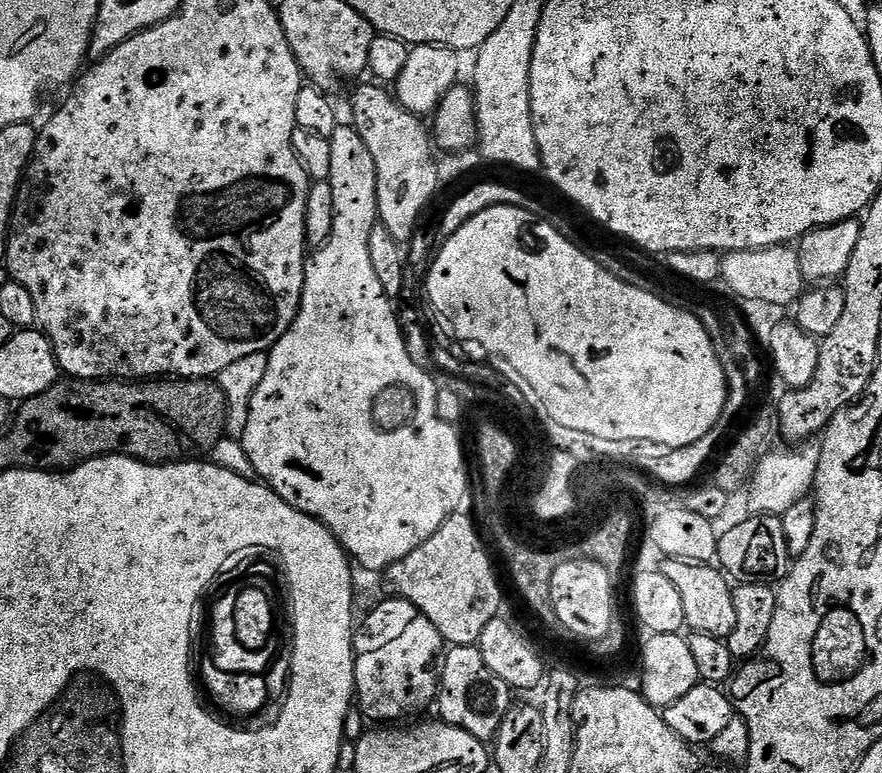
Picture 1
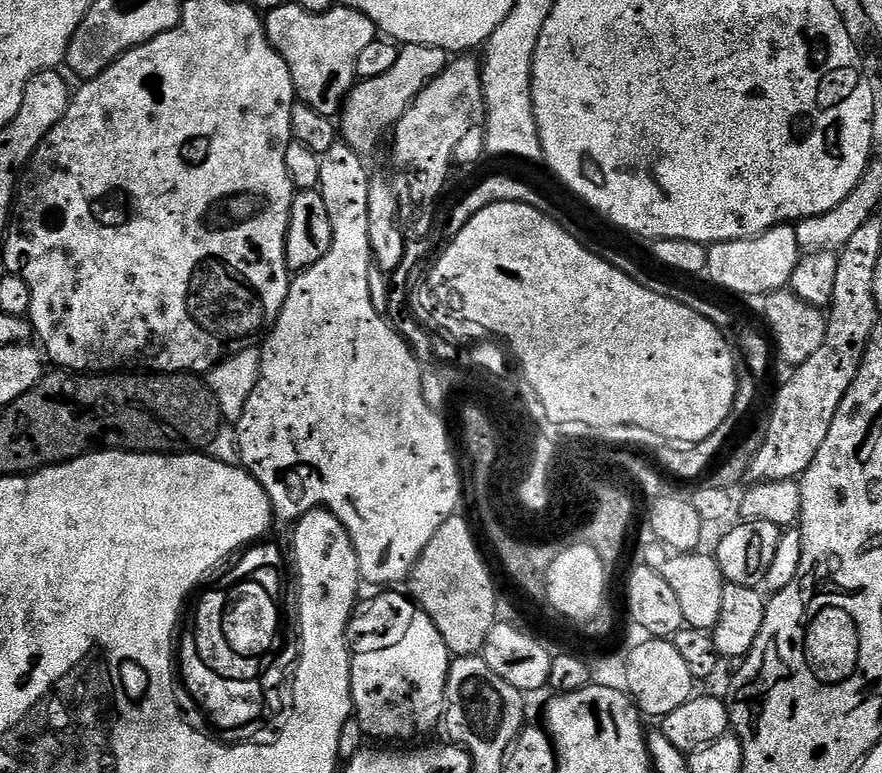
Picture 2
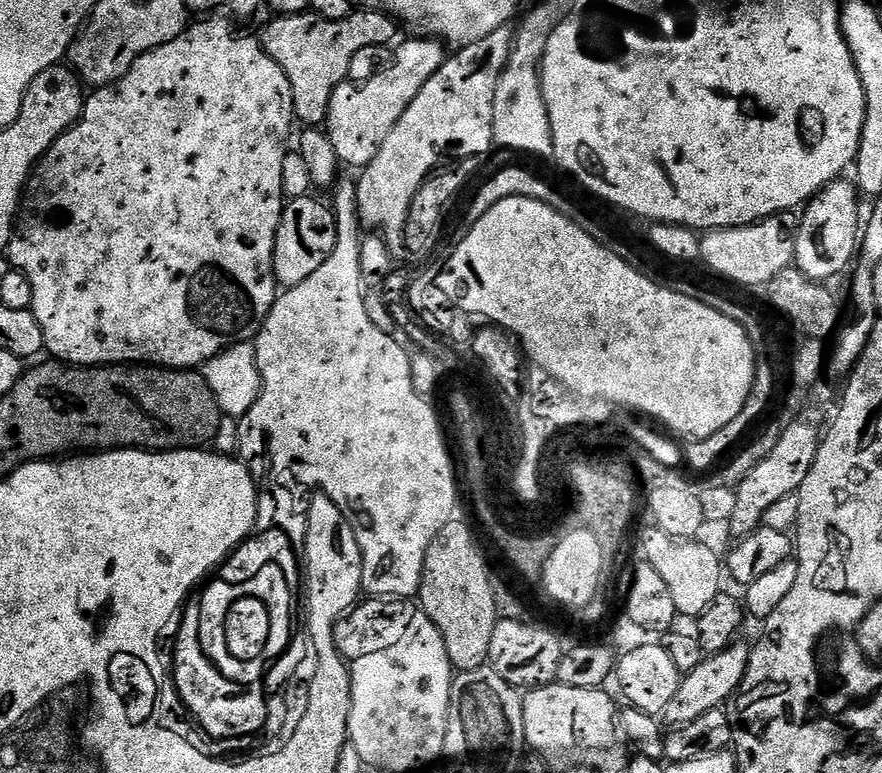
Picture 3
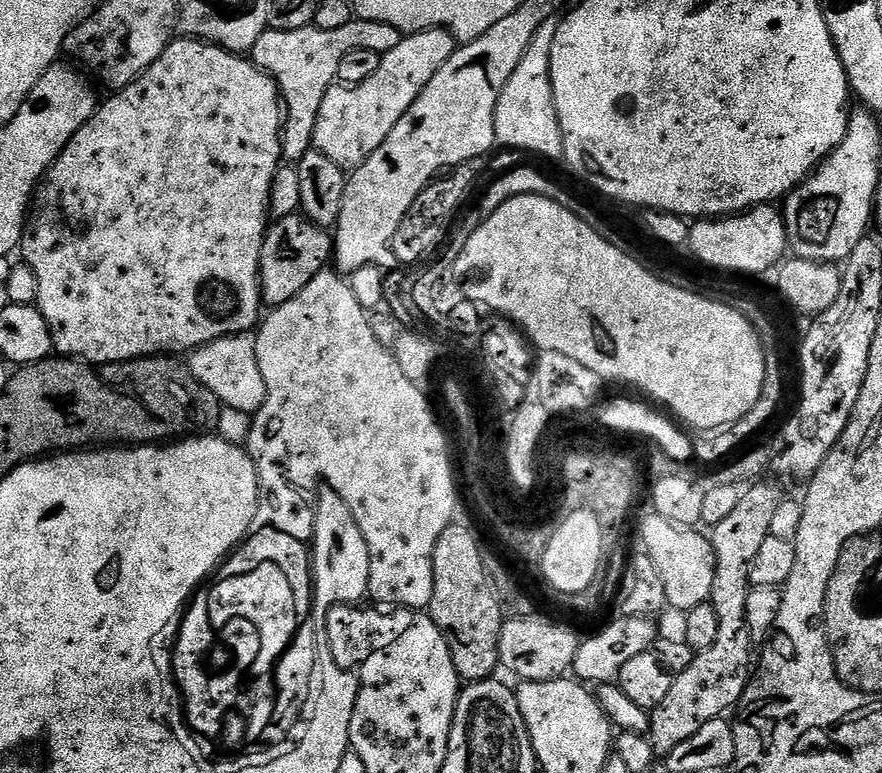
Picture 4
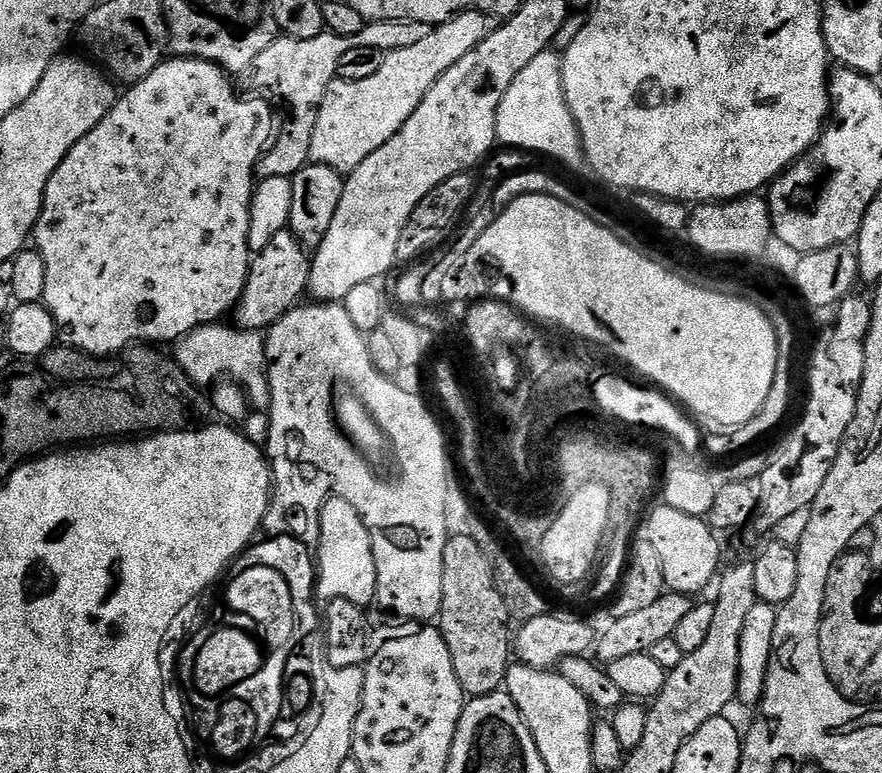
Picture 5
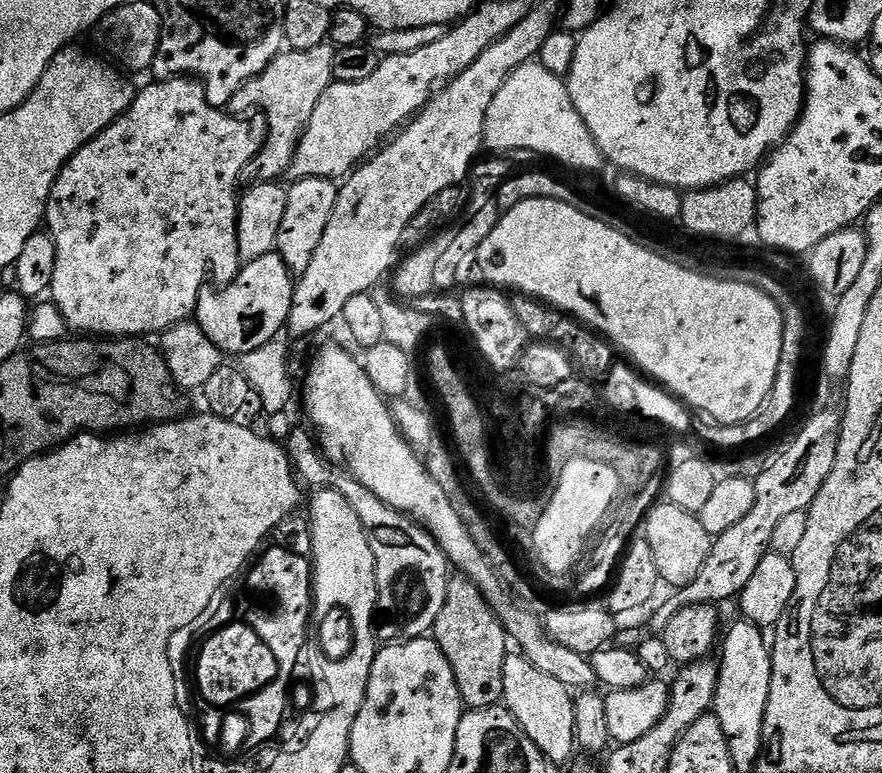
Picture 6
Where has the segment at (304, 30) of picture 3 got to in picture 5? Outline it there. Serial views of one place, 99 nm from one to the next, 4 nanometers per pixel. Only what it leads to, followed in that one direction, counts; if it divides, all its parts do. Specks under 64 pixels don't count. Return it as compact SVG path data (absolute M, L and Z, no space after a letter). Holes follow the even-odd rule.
M368 22L365 23L363 30L357 36L351 36L350 38L336 36L333 32L326 30L318 38L310 38L309 40L296 40L292 36L281 35L274 42L270 42L270 46L266 46L266 50L262 50L262 54L258 54L258 58L252 63L251 71L253 73L256 72L256 84L258 87L269 88L270 91L277 92L288 103L288 108L292 111L292 117L285 122L284 133L281 136L279 133L275 137L274 143L260 157L259 162L256 163L257 177L260 180L292 177L294 174L298 174L298 170L302 170L311 161L310 146L314 142L314 122L318 122L320 103L326 94L328 83L337 79L336 63L338 58L342 58L342 54L346 54L346 50L357 48L358 46L378 48L385 54L394 50L406 50L406 46L414 46L417 42L422 42L422 38L426 38L426 34L429 31L429 25L422 22Z

